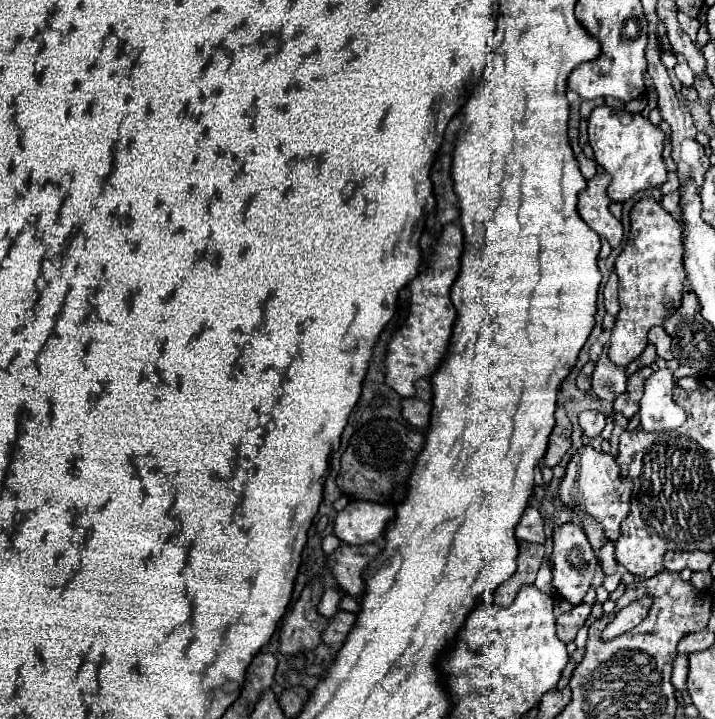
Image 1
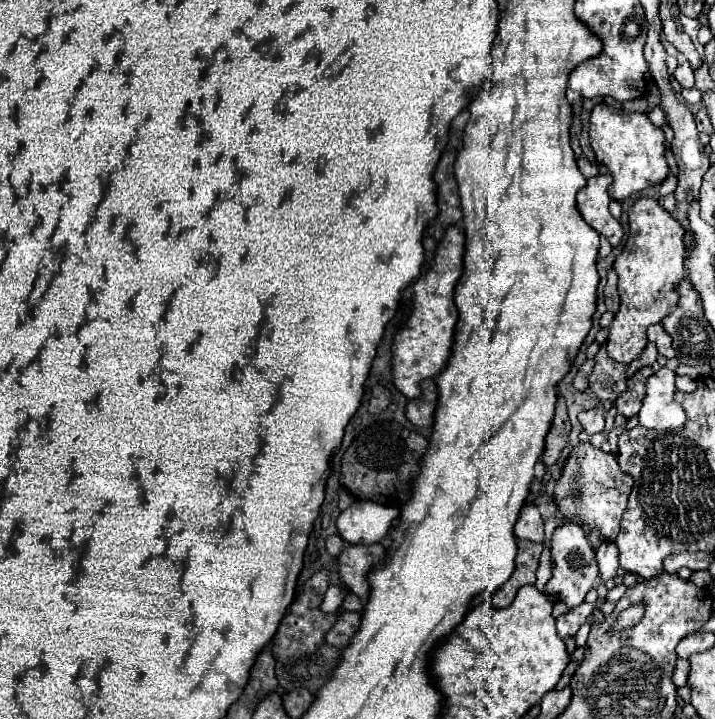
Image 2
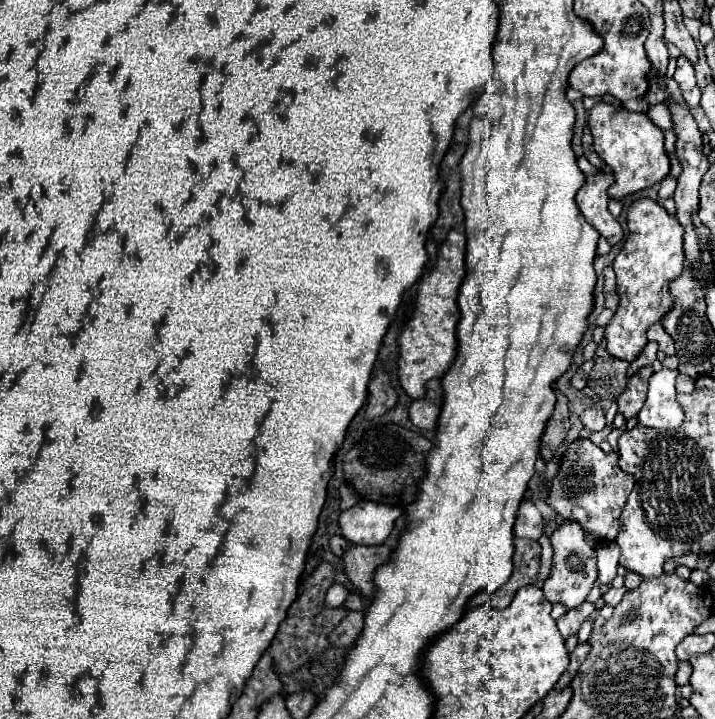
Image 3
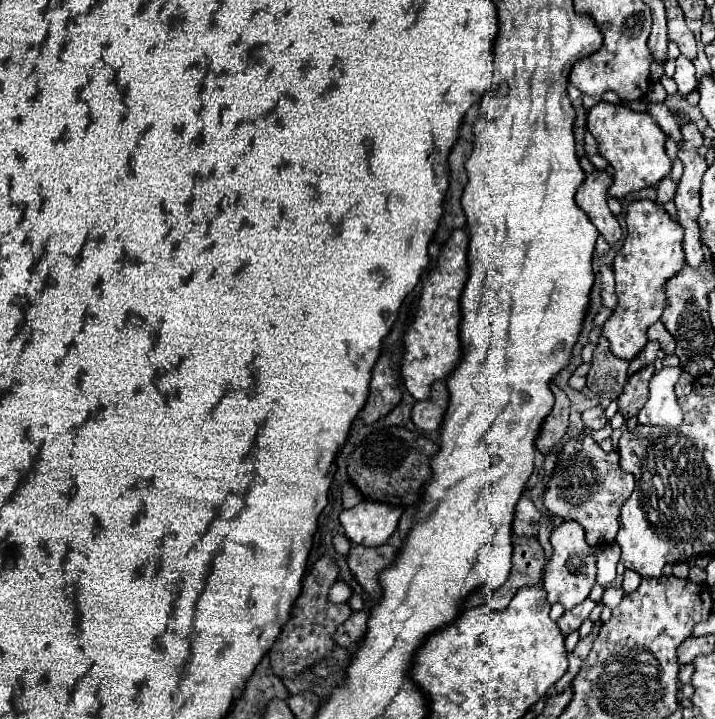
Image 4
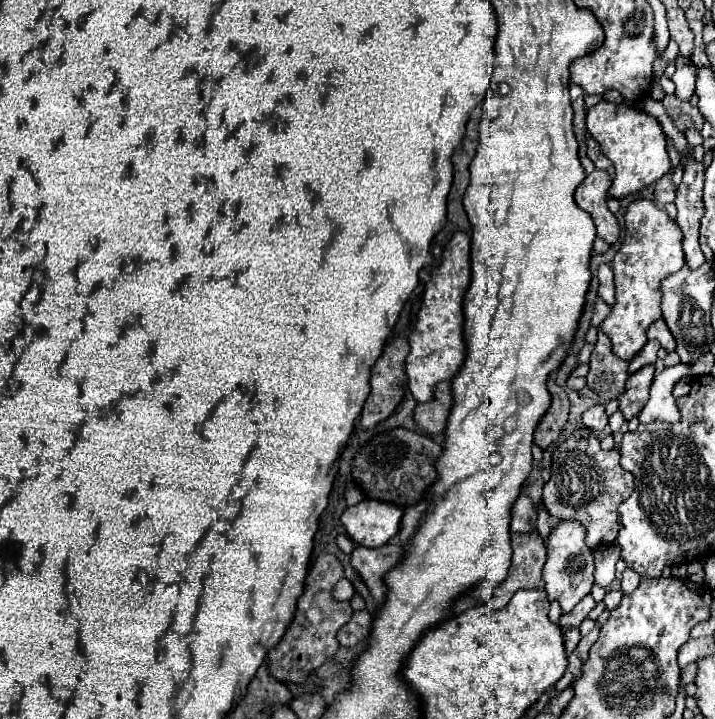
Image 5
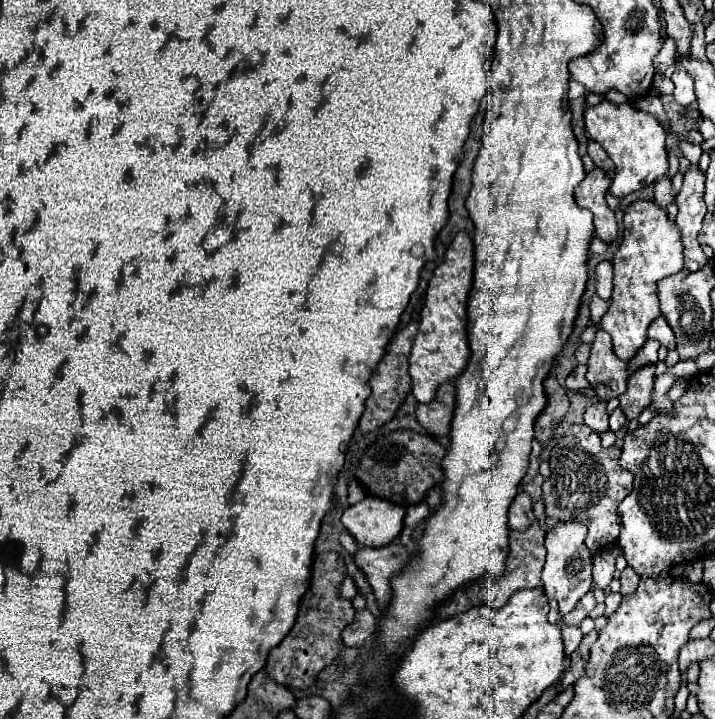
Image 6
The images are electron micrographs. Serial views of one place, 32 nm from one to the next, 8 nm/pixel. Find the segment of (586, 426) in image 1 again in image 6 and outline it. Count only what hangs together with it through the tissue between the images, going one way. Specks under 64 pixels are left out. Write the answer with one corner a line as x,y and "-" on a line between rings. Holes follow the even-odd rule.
596,402
592,404
586,412
584,412
584,424
590,426
594,432
602,434
608,430
608,412
606,412
606,404
604,402

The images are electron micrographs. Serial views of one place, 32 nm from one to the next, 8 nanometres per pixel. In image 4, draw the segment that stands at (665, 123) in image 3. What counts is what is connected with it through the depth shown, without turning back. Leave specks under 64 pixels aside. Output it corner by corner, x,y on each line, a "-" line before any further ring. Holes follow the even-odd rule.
648,104
648,114
666,134
670,134
680,144
680,132
676,132
676,120
664,104

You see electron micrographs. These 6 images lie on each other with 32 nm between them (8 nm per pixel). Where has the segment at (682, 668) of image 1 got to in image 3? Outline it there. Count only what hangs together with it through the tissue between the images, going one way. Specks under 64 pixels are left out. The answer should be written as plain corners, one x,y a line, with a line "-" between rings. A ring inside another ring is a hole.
678,662
678,672
676,672
676,684
678,684
678,686
684,686
684,684
688,684
688,680
690,680
690,674
692,674
692,672
690,672
690,668
692,668
692,666
689,662

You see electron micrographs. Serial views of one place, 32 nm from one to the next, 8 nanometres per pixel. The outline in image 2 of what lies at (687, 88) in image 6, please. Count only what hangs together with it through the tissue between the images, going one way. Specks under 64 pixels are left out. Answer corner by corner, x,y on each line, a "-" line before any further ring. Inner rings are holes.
678,56
678,66
674,70
674,76
682,84
682,88
692,88
694,86
694,70
690,68
688,60
684,60
684,56

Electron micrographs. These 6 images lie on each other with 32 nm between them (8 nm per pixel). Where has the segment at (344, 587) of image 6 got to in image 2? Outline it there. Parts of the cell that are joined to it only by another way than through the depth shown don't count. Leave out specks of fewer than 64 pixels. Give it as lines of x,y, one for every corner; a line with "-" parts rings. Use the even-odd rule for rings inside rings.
330,586
328,590
326,590
326,594
324,594
324,600
322,600
322,604
320,604
320,610
324,612
324,614
336,614
338,610
340,610
340,604
342,604
342,600
344,600
344,590
340,588
340,586

